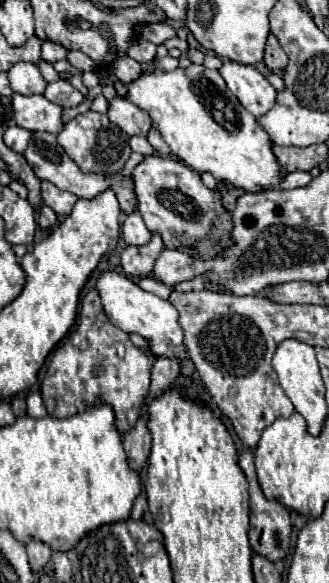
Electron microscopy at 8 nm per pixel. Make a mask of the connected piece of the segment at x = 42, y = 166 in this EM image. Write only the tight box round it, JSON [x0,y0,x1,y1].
[25,132,137,214]

